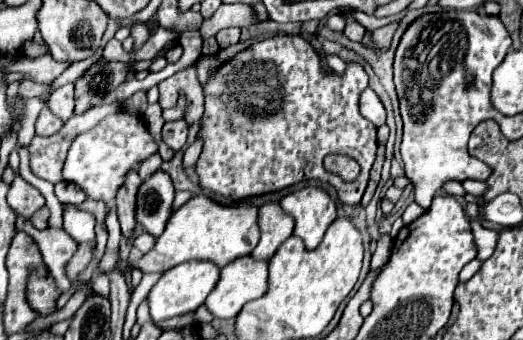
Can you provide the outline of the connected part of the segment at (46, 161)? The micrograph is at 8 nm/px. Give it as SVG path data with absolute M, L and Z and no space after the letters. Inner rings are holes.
M102 105L102 107L92 107L90 111L82 115L74 115L64 123L64 127L50 137L34 137L28 151L30 151L30 167L32 173L40 179L46 179L50 183L60 183L64 181L62 177L62 165L66 159L66 151L70 143L76 139L76 135L84 133L86 129L92 129L98 121L102 121L108 113L116 111L120 105Z

